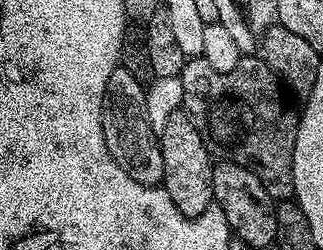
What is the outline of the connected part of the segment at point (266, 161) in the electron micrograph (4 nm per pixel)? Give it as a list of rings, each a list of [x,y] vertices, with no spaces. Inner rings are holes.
[[[259,55],[241,56],[238,67],[225,73],[214,71],[199,56],[185,60],[179,79],[183,112],[202,130],[209,146],[217,154],[220,152],[221,158],[254,171],[273,202],[293,200],[292,156],[298,117],[284,102],[285,90],[276,72]]]

